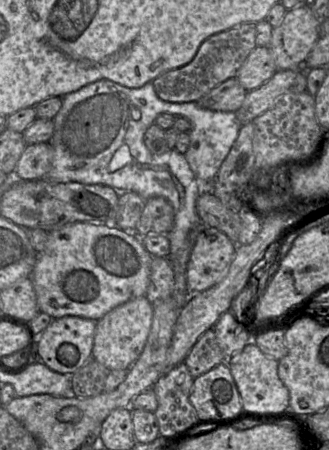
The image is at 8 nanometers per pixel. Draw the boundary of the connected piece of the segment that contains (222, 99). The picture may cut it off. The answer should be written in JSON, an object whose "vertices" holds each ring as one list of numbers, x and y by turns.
{"vertices":[[230,78,214,87,209,93,197,100,197,103,205,109,236,113,247,92,236,78]]}

